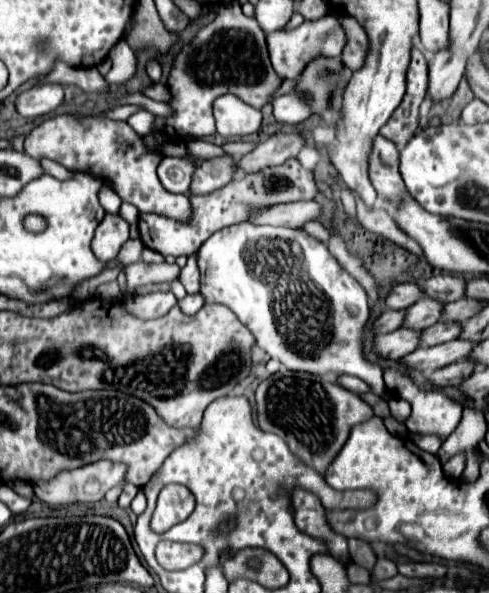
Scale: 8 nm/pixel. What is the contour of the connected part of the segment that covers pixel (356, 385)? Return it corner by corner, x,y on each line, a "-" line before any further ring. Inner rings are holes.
329,376
329,378
331,378
331,380
335,380
337,384
345,386
345,388
347,388
347,390
351,390
351,392
357,392
357,394
369,392
367,384
365,384
365,382
361,382
359,378
355,378
355,376

